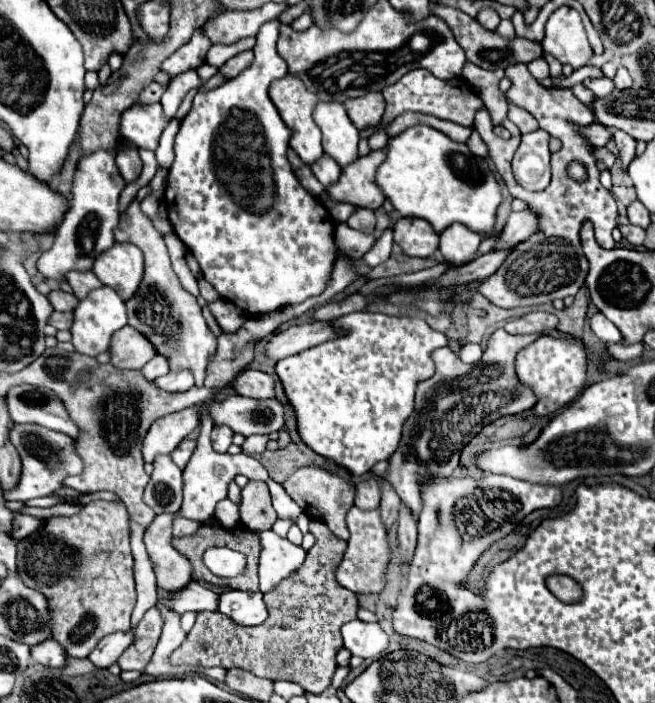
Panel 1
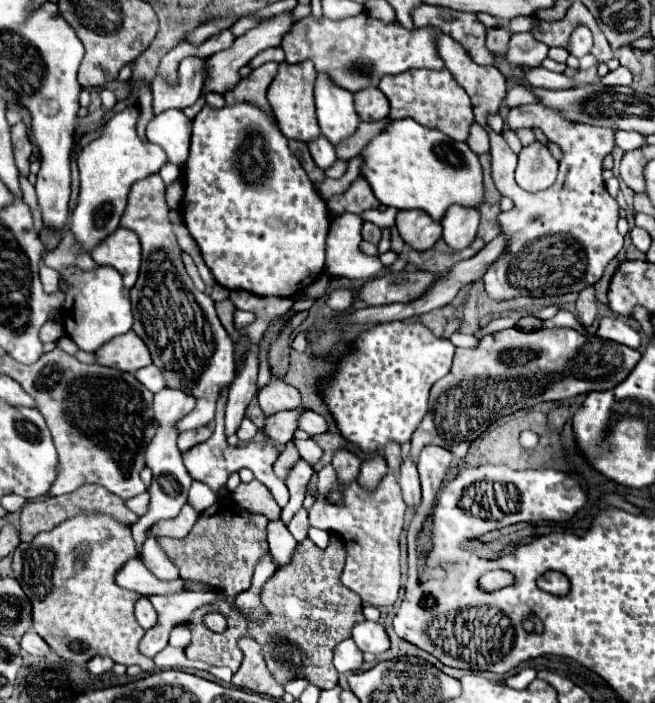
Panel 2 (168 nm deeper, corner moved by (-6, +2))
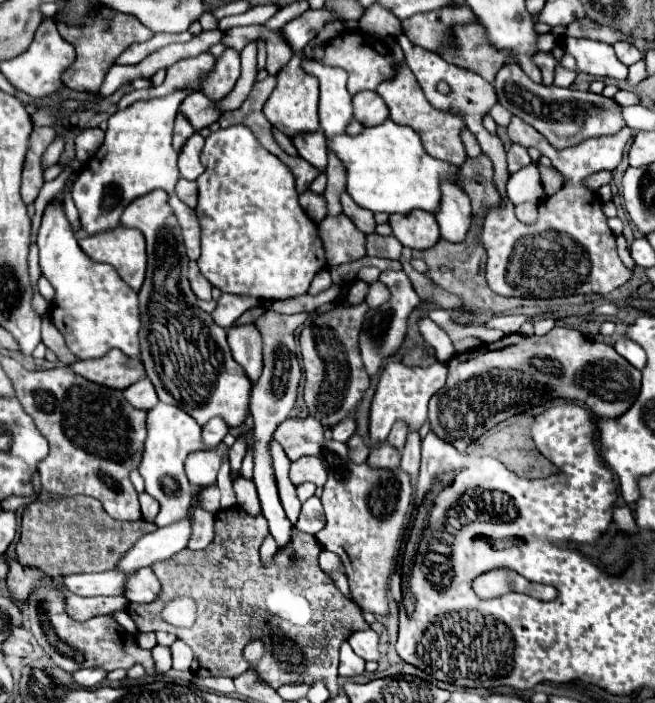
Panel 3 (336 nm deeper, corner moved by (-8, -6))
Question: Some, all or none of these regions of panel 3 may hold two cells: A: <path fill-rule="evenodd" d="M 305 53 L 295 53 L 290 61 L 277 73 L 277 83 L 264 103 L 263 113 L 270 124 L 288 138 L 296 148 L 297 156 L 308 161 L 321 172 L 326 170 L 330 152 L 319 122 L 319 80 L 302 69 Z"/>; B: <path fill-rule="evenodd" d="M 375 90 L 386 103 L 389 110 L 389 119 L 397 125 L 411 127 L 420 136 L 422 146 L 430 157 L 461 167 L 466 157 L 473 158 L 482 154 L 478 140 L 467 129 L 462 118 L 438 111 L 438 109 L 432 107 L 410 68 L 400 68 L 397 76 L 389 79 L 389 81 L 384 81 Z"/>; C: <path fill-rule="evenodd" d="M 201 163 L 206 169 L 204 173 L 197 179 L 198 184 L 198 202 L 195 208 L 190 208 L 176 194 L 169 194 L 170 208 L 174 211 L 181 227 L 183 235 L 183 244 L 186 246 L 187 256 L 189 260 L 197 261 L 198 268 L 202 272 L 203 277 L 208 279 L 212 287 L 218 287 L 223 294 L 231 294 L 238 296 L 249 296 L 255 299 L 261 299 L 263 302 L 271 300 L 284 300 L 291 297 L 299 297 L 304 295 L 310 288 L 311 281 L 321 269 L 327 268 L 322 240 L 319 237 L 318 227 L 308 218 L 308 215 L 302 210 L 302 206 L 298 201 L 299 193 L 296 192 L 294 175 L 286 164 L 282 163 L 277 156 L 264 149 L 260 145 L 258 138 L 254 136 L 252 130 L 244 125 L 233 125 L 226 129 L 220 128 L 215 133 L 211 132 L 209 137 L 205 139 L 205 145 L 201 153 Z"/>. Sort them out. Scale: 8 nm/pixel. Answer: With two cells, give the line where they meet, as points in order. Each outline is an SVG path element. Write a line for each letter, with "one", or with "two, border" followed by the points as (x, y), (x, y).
A: two, border (320, 131), (298, 132), (291, 138)
B: two, border (465, 126), (460, 131), (459, 136), (467, 156)
C: two, border (195, 208), (200, 227), (200, 253), (197, 260)

